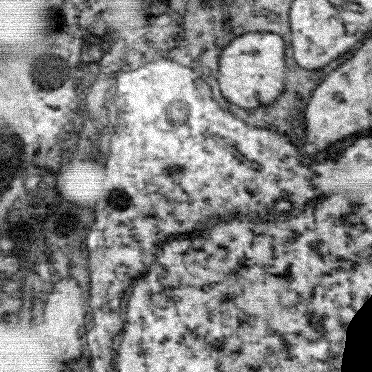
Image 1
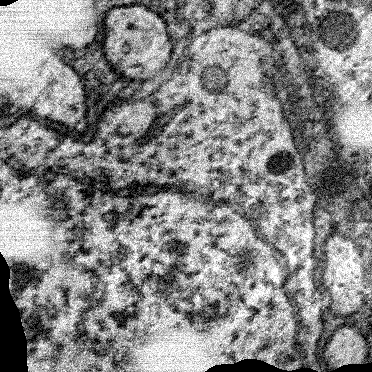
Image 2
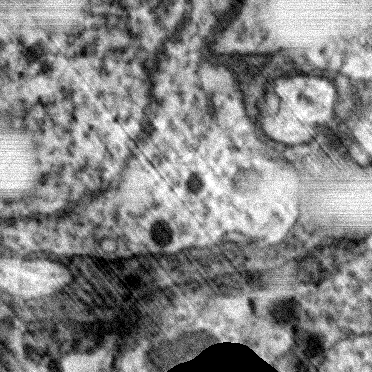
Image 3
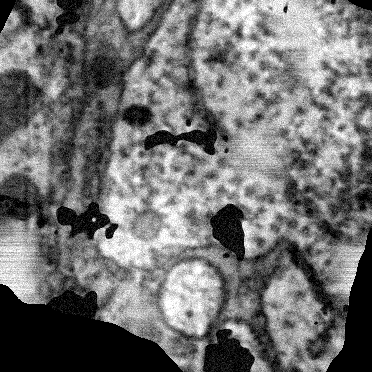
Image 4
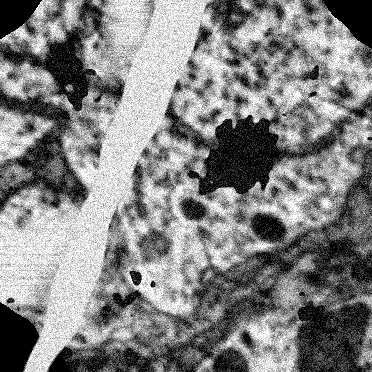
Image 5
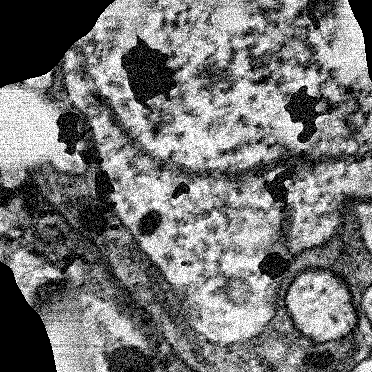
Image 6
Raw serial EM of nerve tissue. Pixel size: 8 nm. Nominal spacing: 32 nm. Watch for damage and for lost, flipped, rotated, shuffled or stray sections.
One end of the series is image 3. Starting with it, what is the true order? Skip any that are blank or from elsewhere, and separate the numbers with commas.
3, 5, 1, 2, 4, 6

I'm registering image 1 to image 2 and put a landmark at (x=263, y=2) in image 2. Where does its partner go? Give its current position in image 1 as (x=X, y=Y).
(x=122, y=37)

